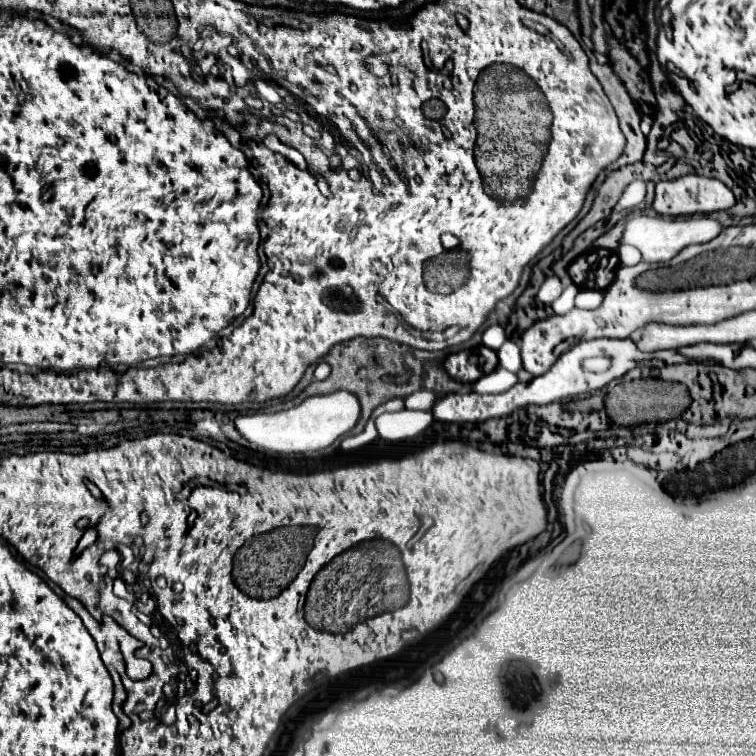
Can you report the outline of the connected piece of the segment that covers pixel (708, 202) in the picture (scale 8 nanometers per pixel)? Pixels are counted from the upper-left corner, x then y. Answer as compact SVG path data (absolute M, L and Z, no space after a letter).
M680 176L676 180L662 180L656 184L656 196L652 208L664 216L690 216L690 214L708 214L716 210L726 210L734 206L734 194L720 180L706 176Z

